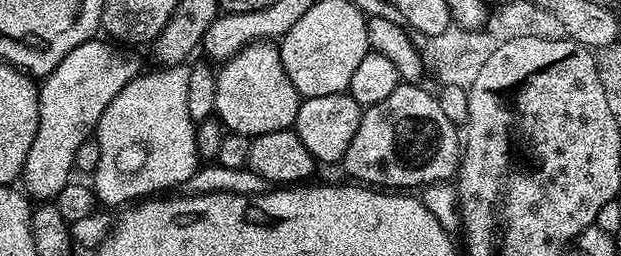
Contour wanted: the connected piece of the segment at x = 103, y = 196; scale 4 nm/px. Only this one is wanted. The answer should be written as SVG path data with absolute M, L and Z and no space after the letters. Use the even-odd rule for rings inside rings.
M176 64L157 70L143 71L128 82L108 103L98 122L100 162L92 173L92 191L101 203L129 205L177 189L174 187L184 186L200 166L194 137L196 121L188 114L190 68Z

